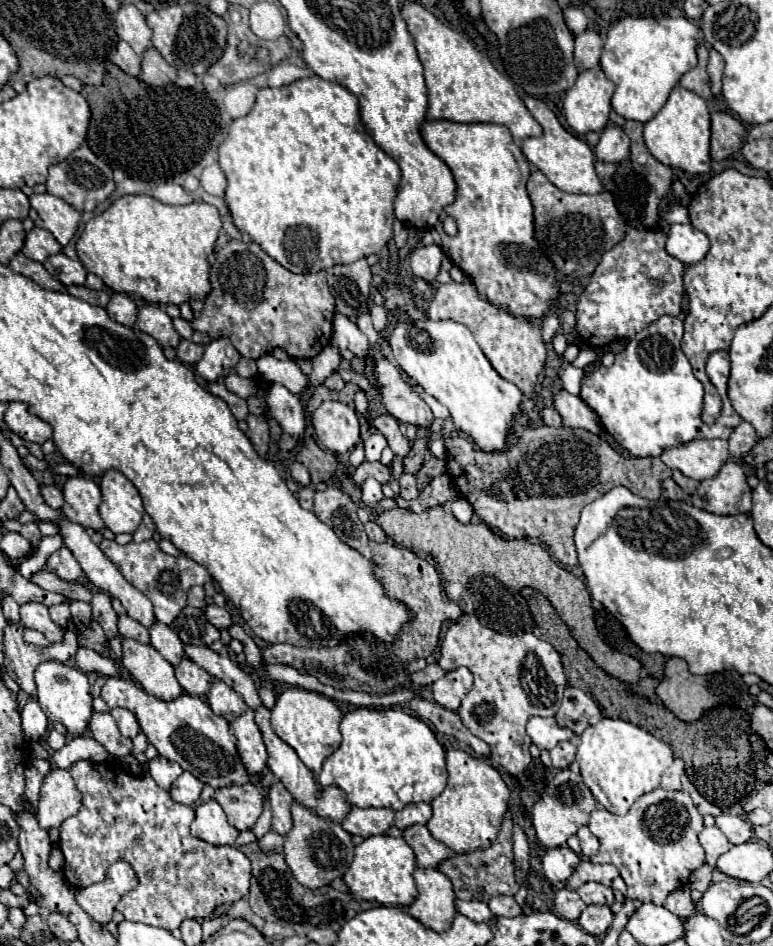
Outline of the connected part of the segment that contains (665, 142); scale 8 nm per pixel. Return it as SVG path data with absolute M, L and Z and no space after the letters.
M676 86L664 108L644 124L644 140L650 154L666 166L690 174L710 172L710 110L706 100L682 86Z

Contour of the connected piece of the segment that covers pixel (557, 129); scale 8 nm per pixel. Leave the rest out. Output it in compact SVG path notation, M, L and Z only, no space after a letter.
M524 96L524 104L530 110L530 114L542 124L544 128L544 136L540 138L528 138L522 142L522 152L528 158L528 162L532 162L556 188L570 192L570 194L598 194L604 190L596 170L594 170L594 152L590 150L590 146L570 134L556 118L556 114L538 98L534 96Z

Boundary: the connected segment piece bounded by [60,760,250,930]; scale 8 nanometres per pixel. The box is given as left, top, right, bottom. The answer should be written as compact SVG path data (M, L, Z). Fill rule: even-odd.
M84 760L76 762L70 768L70 774L82 794L82 810L60 826L60 850L66 858L66 866L62 872L74 888L104 882L108 866L118 860L124 860L132 866L138 884L134 890L128 890L120 898L116 910L124 914L126 920L144 922L164 930L176 930L186 918L210 918L216 908L228 906L248 896L248 858L234 846L212 846L200 838L194 838L190 834L194 810L190 806L172 802L170 794L160 788L150 774L136 778L124 772L124 768L116 762L96 764Z

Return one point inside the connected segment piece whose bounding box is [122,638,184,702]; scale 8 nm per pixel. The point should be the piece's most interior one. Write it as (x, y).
(156, 675)

